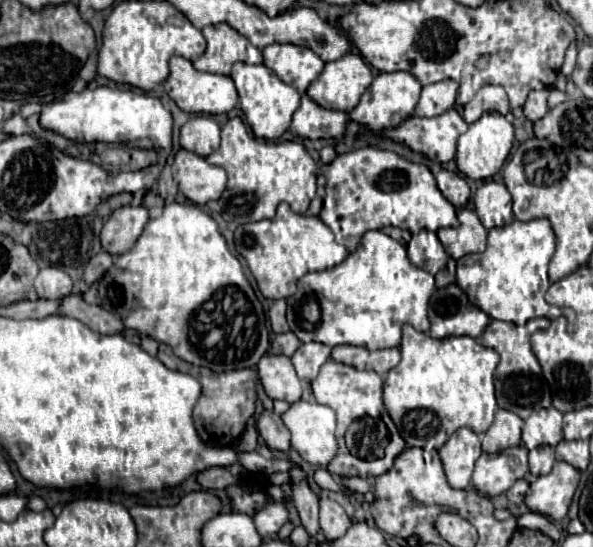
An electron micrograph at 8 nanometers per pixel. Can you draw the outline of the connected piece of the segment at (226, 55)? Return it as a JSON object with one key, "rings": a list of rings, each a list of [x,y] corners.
{"rings":[[[226,23],[204,27],[202,35],[206,37],[208,47],[194,61],[194,67],[198,71],[230,75],[230,69],[236,61],[262,63],[260,49],[254,47],[244,35],[238,35],[238,31]]]}

